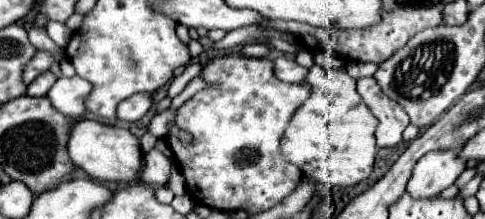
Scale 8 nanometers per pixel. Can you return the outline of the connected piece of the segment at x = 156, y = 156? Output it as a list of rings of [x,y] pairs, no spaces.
[[[150,150],[148,154],[144,154],[144,168],[138,180],[152,186],[166,186],[170,172],[172,172],[172,162],[158,150]]]

